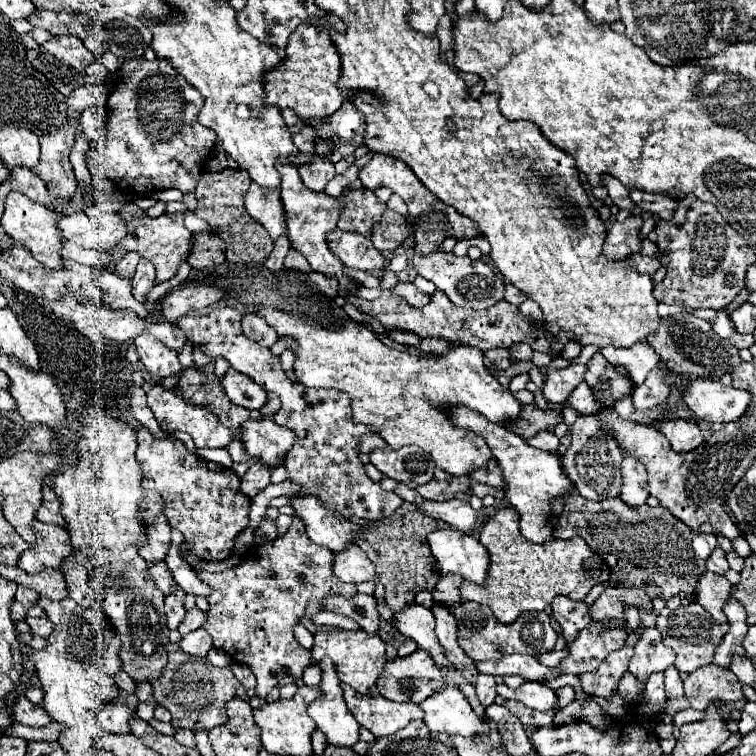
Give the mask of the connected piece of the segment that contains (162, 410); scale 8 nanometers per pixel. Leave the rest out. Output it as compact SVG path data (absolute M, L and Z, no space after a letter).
M142 384L146 396L148 396L148 406L154 412L154 418L158 420L160 428L170 434L174 430L182 430L188 432L196 444L196 448L226 448L232 440L234 440L234 432L228 430L218 416L214 416L212 412L206 412L206 408L198 408L198 406L190 406L186 404L180 396L174 394L174 390L164 390L160 384Z

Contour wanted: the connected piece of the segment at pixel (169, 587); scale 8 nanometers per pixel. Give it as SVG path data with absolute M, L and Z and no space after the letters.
M166 564L150 566L148 572L150 572L150 576L154 578L154 582L158 584L158 588L160 588L164 594L172 594L172 592L174 592L174 580L172 580L172 574L170 574L170 570L166 568Z

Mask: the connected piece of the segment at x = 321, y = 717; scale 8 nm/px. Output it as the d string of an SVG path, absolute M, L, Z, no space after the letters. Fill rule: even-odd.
M322 660L322 672L320 698L310 704L308 714L316 722L318 730L326 734L330 746L354 748L354 744L360 740L360 724L346 708L332 660Z

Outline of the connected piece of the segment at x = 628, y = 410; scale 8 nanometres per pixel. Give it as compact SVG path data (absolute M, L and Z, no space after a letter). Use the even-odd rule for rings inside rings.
M624 396L622 400L618 400L618 404L614 404L614 410L620 418L630 418L630 414L634 412L632 408L632 402L630 402L630 396Z

